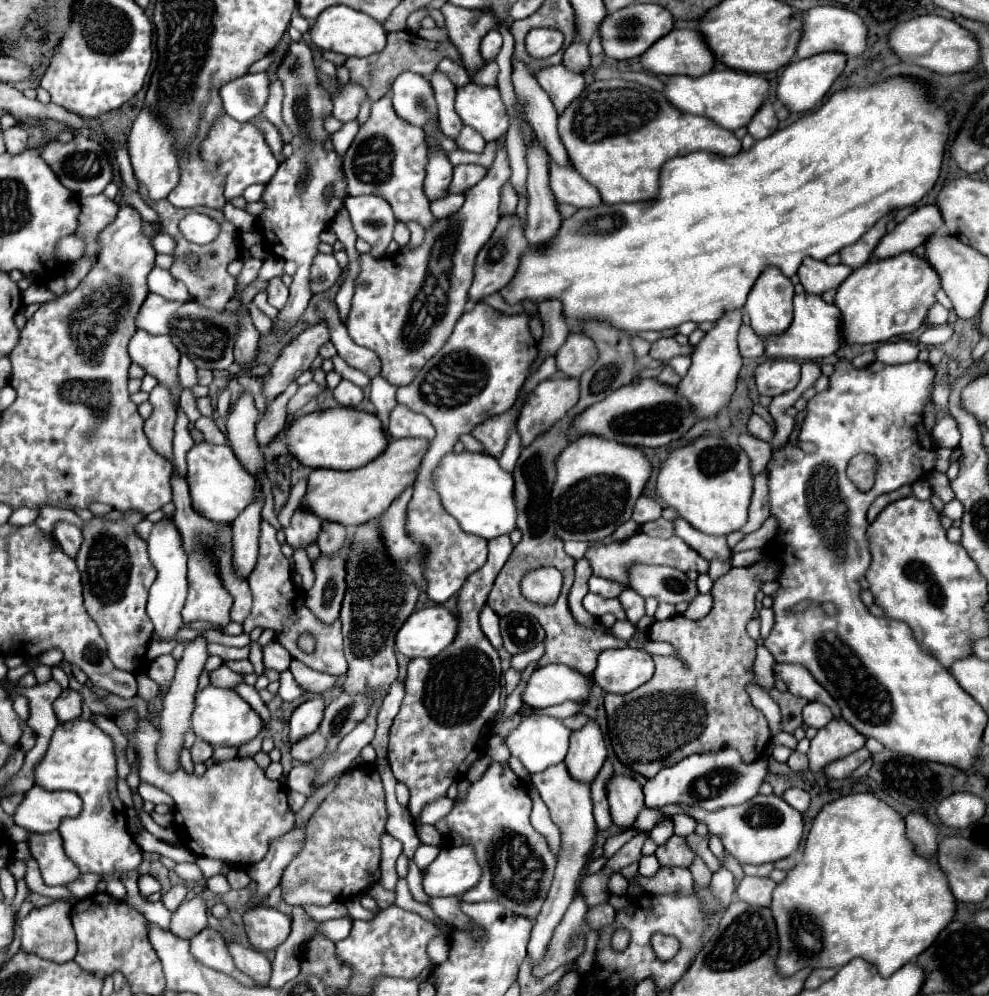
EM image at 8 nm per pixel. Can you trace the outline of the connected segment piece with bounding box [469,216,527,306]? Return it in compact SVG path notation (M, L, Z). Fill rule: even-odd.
M505 216L499 220L493 236L489 238L489 242L485 244L485 248L481 248L481 252L477 254L477 264L475 264L475 280L469 288L469 306L481 302L483 298L487 298L493 292L499 292L501 288L505 288L509 284L509 280L515 276L519 260L521 260L521 252L525 252L527 244L525 244L525 236L523 230L519 228L519 220L517 216Z

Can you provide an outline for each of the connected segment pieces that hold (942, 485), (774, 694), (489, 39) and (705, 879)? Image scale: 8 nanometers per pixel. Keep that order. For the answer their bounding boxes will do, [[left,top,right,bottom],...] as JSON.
[[927,472,955,504],[769,688,807,734],[481,30,503,60],[689,856,711,886]]

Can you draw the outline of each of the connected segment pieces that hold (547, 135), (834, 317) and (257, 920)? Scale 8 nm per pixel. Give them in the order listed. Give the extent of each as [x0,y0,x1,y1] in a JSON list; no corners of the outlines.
[[511,60,573,168],[765,294,843,360],[245,906,291,950]]

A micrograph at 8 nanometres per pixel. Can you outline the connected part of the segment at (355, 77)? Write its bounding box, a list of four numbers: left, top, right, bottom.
[345,30,465,100]

